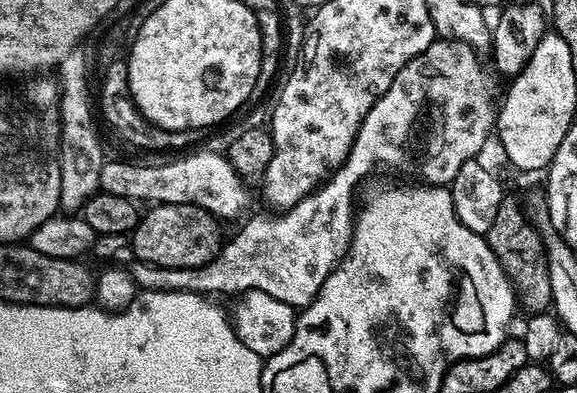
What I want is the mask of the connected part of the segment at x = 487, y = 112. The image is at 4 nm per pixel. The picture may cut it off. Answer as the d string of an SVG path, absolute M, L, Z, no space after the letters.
M437 39L433 41L432 46L428 48L422 55L418 55L414 59L410 59L410 63L406 63L406 67L402 67L402 71L398 71L398 75L394 79L394 83L380 97L378 103L372 110L368 112L363 124L360 125L360 131L356 136L356 141L352 144L352 151L347 160L344 161L344 166L337 169L335 173L328 179L327 183L316 190L312 196L299 201L293 209L283 212L281 215L272 215L276 217L268 217L263 221L260 217L252 217L236 234L231 234L230 240L227 240L220 250L220 254L216 256L210 263L206 263L202 267L194 267L193 269L167 269L166 267L158 267L157 265L149 265L146 261L136 261L134 267L134 280L141 290L155 291L157 293L198 293L201 295L216 295L212 293L236 293L235 295L243 295L249 293L251 289L254 291L262 291L266 295L274 295L274 299L282 299L282 303L292 306L293 309L299 311L305 305L311 304L313 299L318 295L318 291L322 287L322 283L326 283L326 279L334 272L341 261L344 260L349 245L352 244L352 231L354 228L354 209L352 213L352 192L356 189L356 184L371 171L375 165L412 165L416 164L416 169L421 173L423 180L430 185L447 186L456 178L458 171L462 171L462 163L479 158L480 148L488 141L488 136L491 138L494 133L496 124L496 114L498 112L498 93L496 97L496 85L492 82L490 74L484 70L484 65L480 62L480 57L475 48L467 45L462 41L446 41Z

